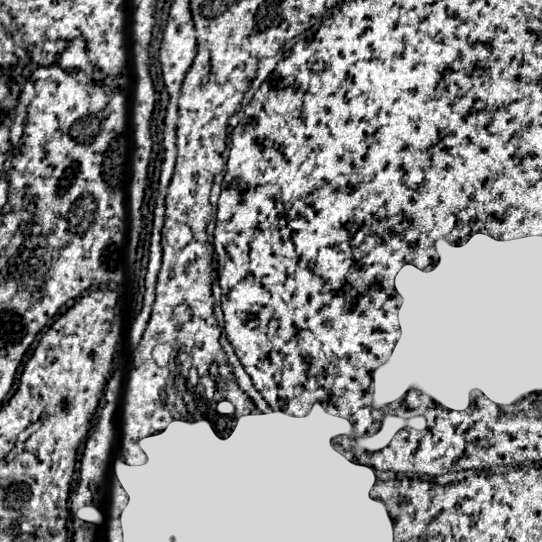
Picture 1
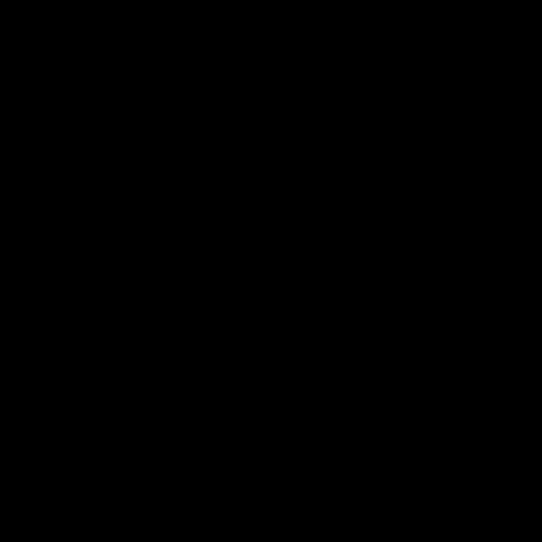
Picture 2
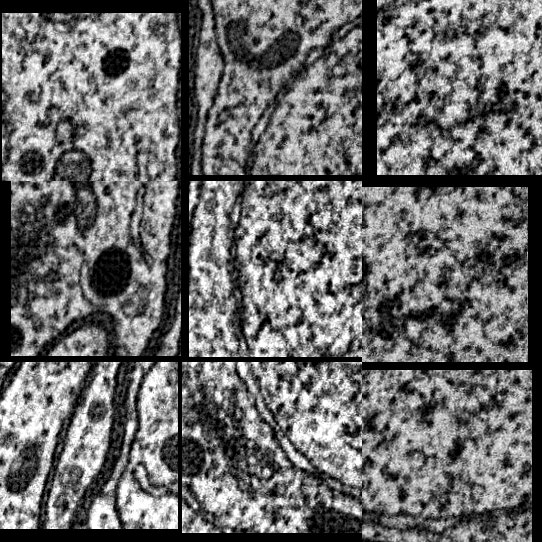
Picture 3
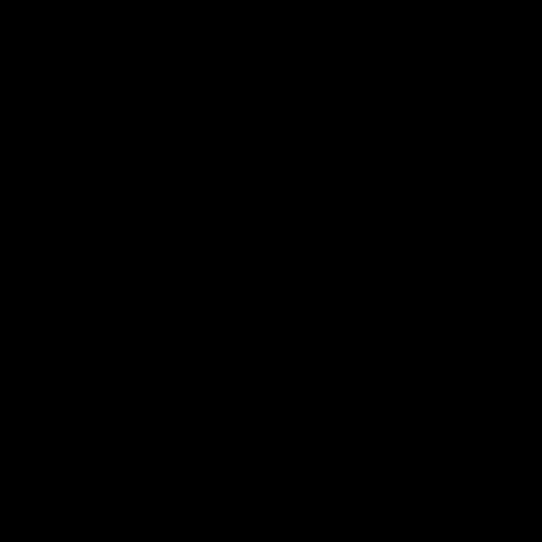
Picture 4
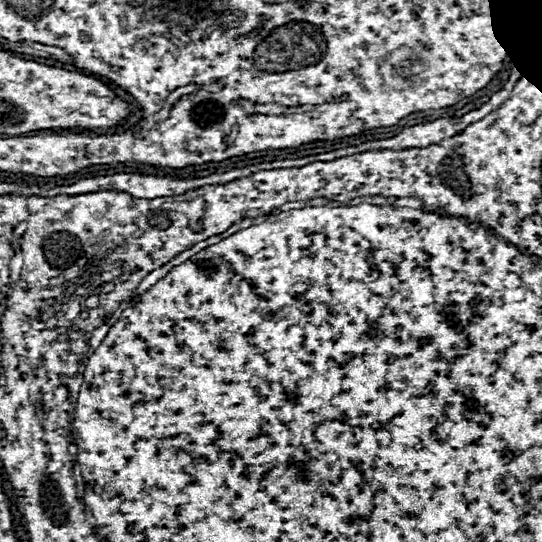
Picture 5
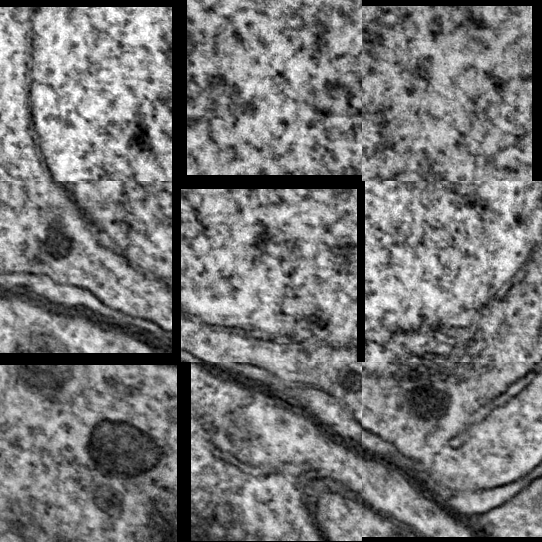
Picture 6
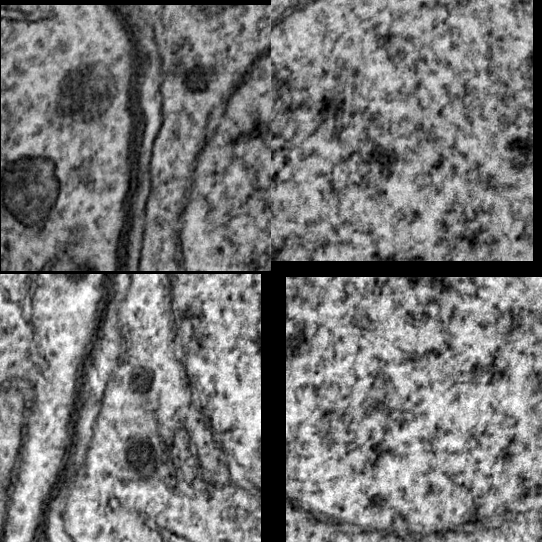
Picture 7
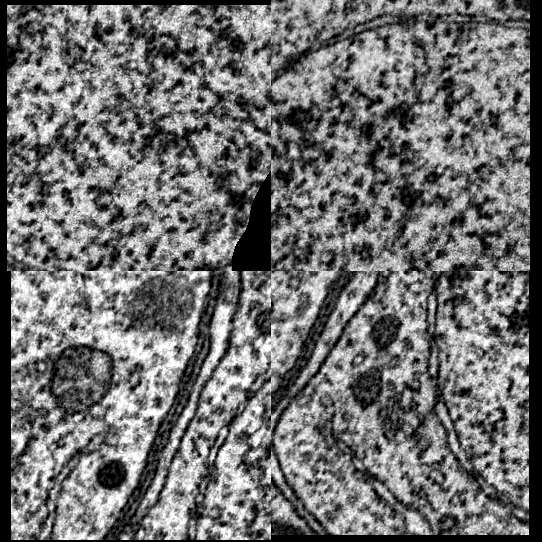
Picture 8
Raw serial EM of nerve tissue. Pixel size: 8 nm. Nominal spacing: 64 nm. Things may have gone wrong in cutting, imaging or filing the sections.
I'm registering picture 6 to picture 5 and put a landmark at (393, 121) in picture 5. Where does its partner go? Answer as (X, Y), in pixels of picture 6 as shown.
(77, 317)

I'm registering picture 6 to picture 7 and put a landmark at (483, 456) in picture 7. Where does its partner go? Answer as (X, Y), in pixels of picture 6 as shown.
(495, 108)

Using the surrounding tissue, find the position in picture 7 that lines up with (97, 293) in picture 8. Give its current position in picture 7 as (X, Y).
(20, 101)

